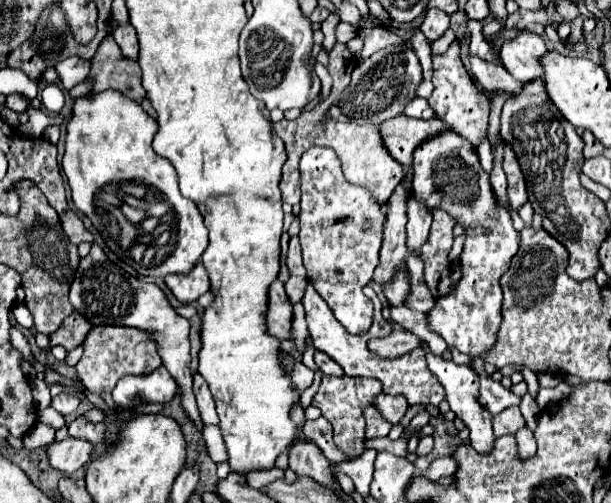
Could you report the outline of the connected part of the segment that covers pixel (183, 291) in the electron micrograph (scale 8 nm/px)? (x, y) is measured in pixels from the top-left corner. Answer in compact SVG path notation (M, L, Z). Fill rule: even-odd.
M200 261L196 263L196 267L186 273L186 275L170 275L168 279L164 279L168 289L174 293L174 297L182 303L194 303L202 293L206 293L208 287L208 273L204 269L204 265L200 265Z

